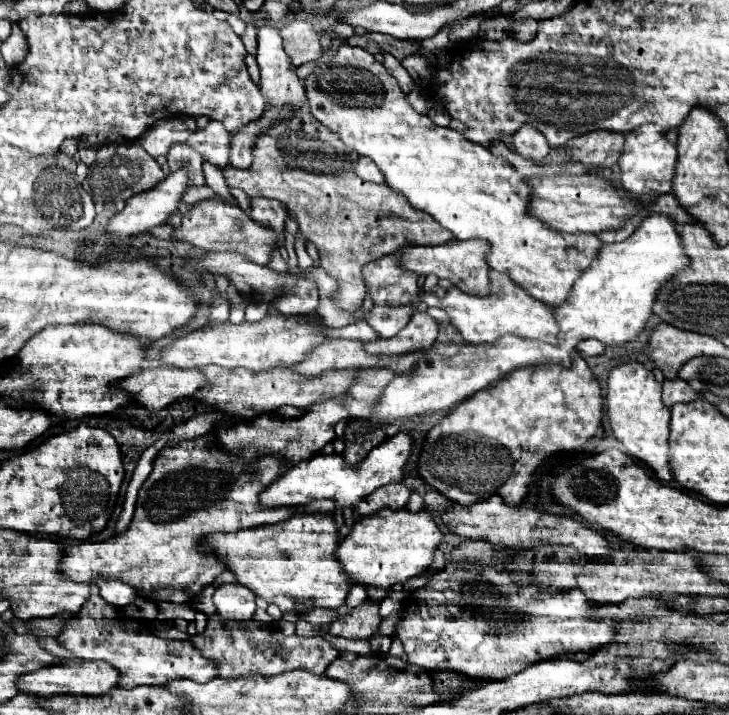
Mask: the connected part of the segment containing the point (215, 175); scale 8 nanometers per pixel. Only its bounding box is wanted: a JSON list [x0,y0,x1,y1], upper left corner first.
[204,164,232,202]

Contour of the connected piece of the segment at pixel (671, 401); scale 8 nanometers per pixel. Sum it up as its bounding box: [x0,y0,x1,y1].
[662,378,700,406]

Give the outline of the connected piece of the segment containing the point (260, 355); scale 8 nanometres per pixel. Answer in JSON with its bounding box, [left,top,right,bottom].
[160,314,326,372]

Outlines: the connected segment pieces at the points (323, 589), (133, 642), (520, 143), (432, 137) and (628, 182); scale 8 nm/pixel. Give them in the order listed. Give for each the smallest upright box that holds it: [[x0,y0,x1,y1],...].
[[202,512,350,614],[58,584,216,688],[512,126,550,162],[304,44,602,306],[618,124,676,198]]

